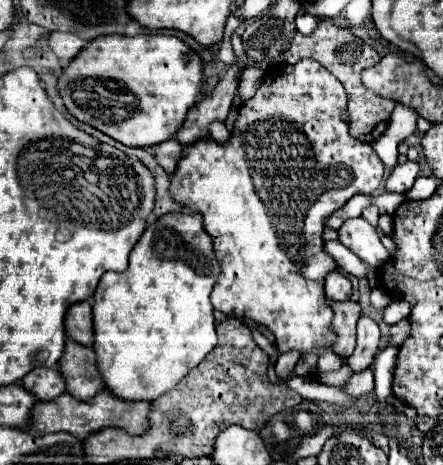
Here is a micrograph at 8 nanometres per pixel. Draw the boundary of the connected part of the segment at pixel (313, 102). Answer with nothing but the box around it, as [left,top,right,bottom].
[171,60,383,374]

